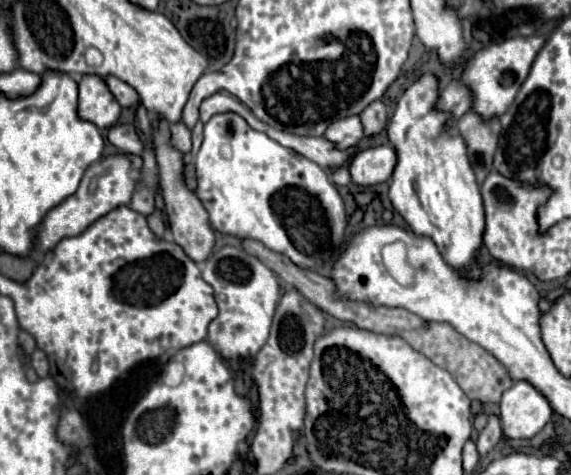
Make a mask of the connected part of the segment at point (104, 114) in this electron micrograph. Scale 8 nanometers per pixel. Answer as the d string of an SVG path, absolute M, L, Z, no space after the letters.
M83 75L79 79L79 115L99 129L109 129L117 123L121 105L101 75Z

